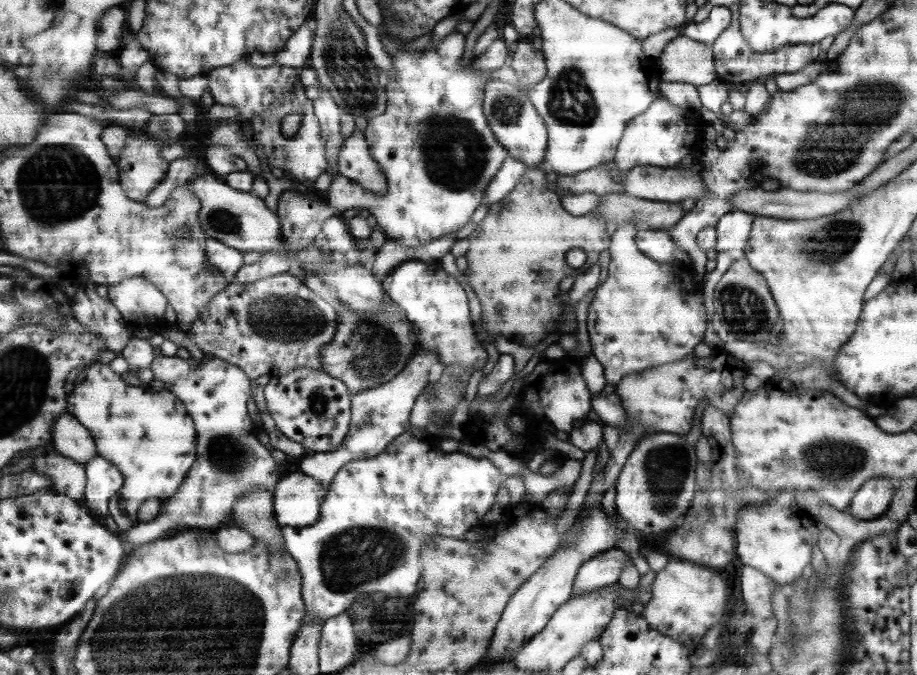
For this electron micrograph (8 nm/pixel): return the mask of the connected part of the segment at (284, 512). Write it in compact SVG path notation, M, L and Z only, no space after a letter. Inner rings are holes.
M294 470L276 485L275 518L281 528L313 526L319 521L329 488Z

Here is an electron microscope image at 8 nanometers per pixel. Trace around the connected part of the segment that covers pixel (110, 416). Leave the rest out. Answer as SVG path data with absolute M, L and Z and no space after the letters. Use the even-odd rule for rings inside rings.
M86 366L84 367L83 372L81 373L74 381L75 389L70 393L70 404L69 412L75 414L81 421L82 424L85 424L93 434L93 437L96 439L98 450L100 451L100 456L104 458L110 459L119 469L122 471L122 475L124 475L125 484L122 488L122 492L118 494L115 498L112 498L111 502L111 516L115 519L118 525L118 529L120 532L126 532L132 530L132 528L137 528L136 525L136 510L138 510L138 506L144 502L144 500L148 500L148 498L170 498L170 496L174 497L176 492L179 491L179 488L182 486L184 480L187 478L188 470L191 470L195 460L197 459L198 452L198 433L195 429L195 421L188 414L186 408L184 408L184 403L175 395L175 393L170 392L164 388L160 389L152 389L147 386L134 386L130 385L126 382L126 374L120 374L114 372L110 366Z

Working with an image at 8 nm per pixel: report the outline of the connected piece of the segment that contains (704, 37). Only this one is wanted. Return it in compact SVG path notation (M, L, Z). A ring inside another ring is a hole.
M715 7L704 22L694 23L693 20L680 29L680 34L706 44L714 46L716 38L731 24L731 12L725 7Z

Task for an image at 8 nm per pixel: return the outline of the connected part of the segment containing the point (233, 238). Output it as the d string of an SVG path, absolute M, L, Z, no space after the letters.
M213 173L193 178L187 185L199 200L200 210L197 217L199 227L206 236L220 240L222 244L233 246L242 254L248 251L262 253L281 251L286 237L281 236L278 215L266 207L261 197L257 197L252 192L234 190L222 177Z

